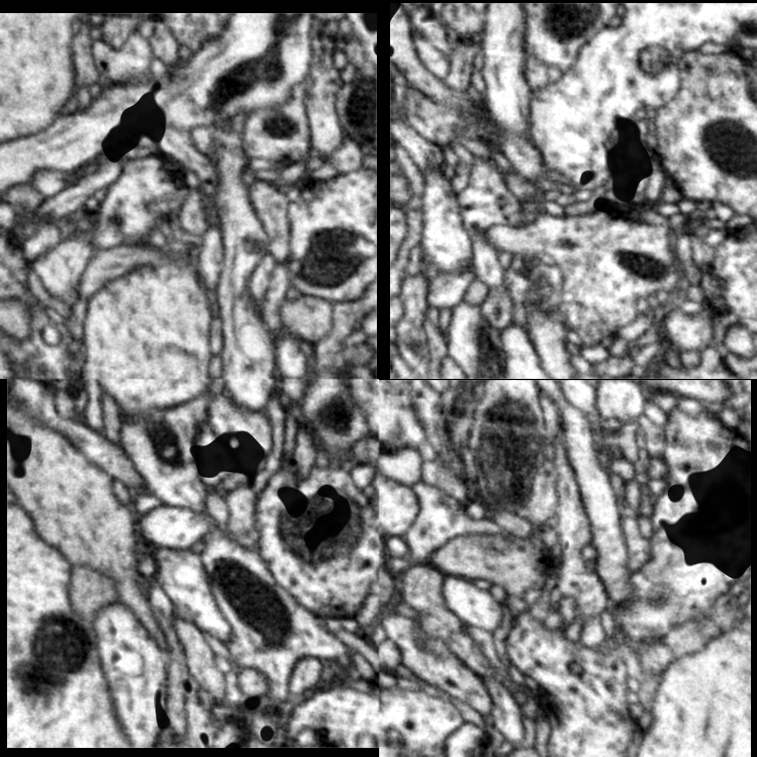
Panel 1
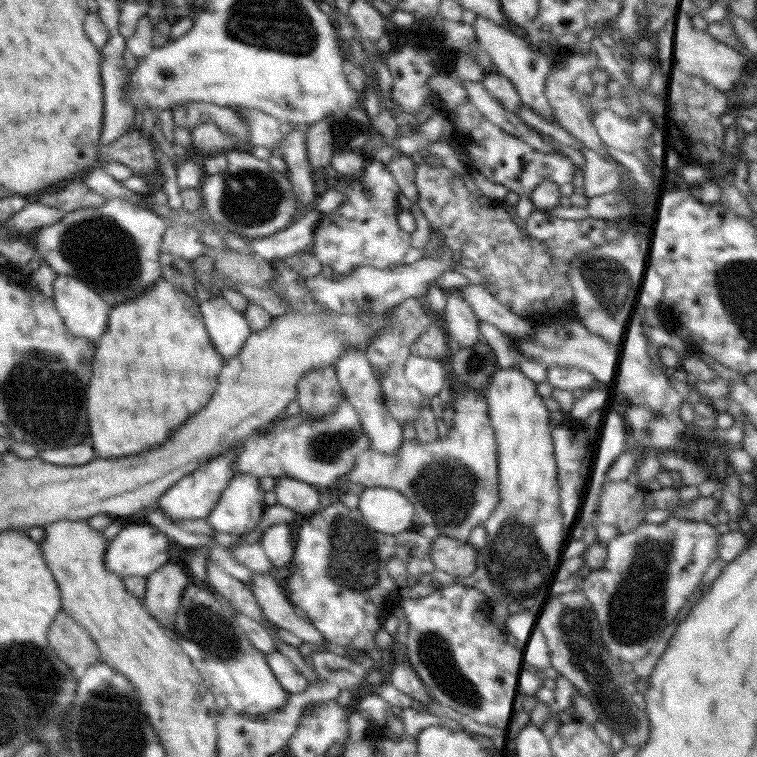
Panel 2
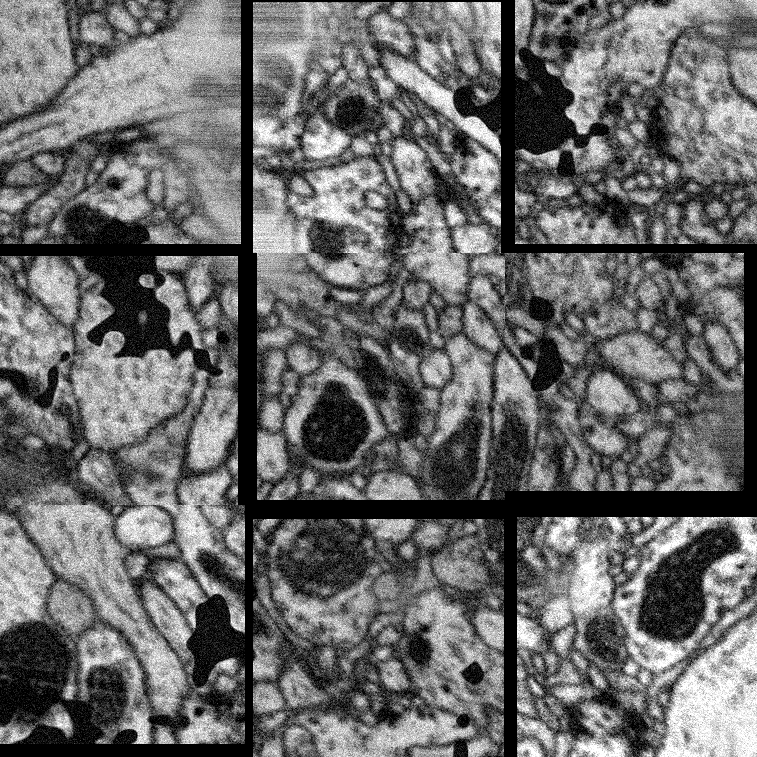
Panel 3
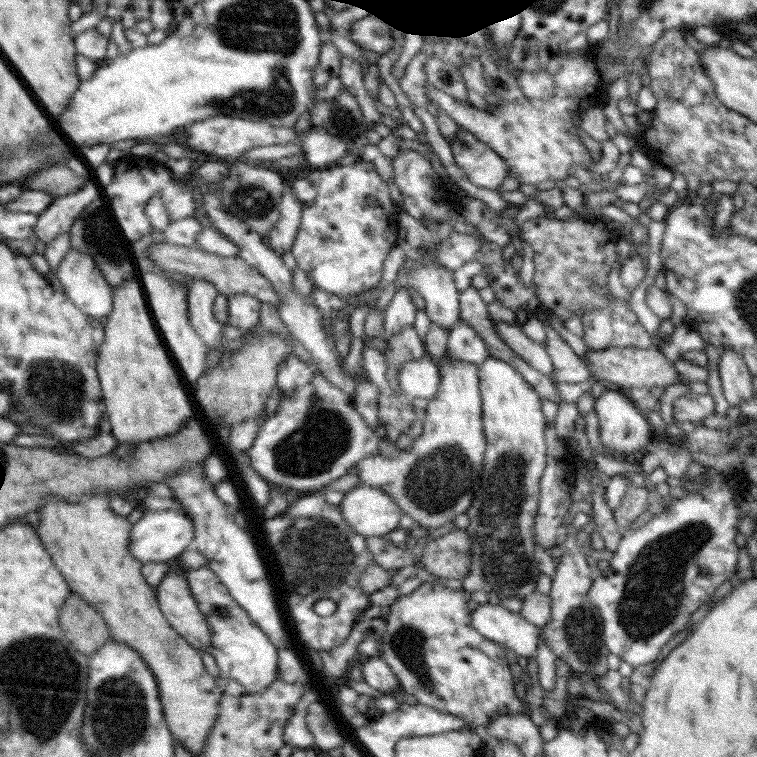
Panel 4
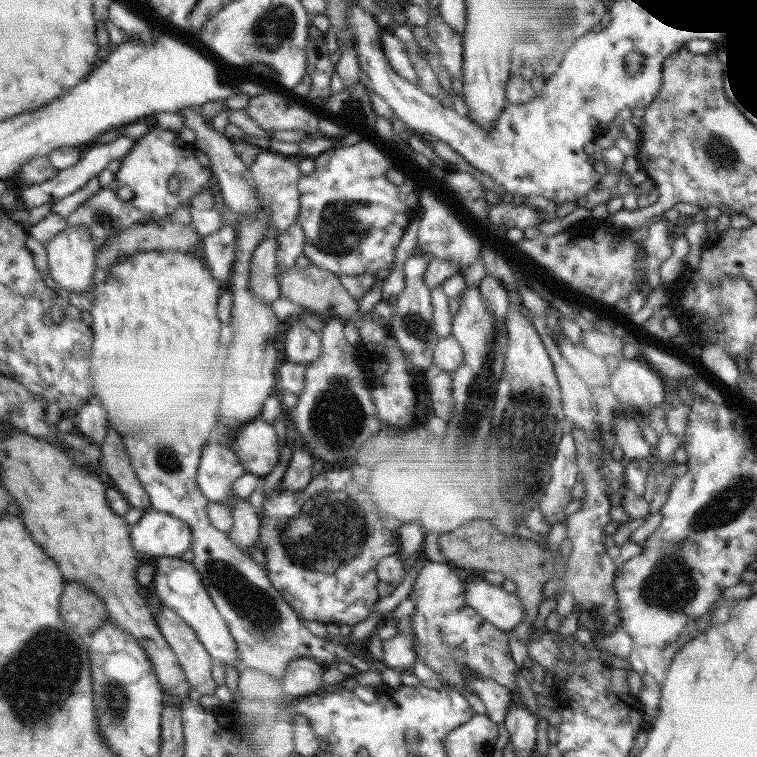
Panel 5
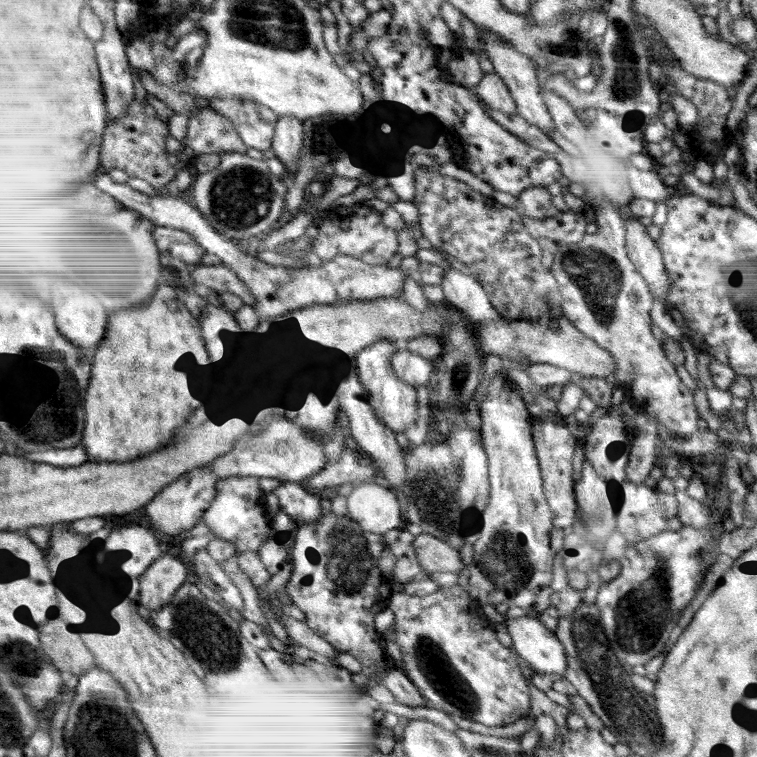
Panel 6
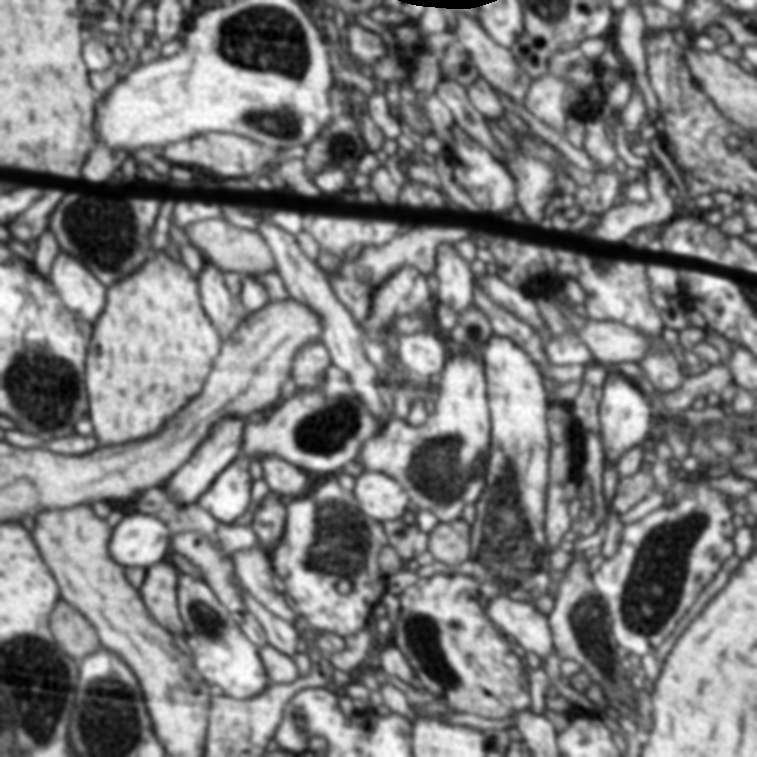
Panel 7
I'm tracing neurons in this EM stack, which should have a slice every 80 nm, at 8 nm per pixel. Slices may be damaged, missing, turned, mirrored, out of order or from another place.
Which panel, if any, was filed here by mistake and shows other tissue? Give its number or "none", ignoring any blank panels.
none

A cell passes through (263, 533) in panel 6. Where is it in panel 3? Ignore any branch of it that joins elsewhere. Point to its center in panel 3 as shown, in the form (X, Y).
(203, 495)

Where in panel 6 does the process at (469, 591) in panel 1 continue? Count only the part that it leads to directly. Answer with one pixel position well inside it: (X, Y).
(538, 645)

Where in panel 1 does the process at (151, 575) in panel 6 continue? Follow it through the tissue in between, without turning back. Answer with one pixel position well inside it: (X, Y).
(205, 674)

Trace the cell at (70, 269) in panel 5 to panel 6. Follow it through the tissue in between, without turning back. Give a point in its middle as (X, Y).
(79, 315)

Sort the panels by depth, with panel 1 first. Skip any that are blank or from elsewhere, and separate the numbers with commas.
1, 5, 3, 4, 7, 2, 6

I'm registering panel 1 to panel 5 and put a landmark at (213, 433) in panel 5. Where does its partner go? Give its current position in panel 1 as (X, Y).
(215, 430)

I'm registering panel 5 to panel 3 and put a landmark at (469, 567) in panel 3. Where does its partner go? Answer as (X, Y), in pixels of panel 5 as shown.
(476, 544)

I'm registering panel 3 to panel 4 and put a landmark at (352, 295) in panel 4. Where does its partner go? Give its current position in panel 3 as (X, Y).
(362, 287)

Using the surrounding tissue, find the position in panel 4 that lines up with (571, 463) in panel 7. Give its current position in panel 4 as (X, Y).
(565, 480)

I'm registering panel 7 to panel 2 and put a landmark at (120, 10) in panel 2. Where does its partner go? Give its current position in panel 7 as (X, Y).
(114, 28)

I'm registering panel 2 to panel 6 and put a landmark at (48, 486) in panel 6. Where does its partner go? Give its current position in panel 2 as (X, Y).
(51, 487)

